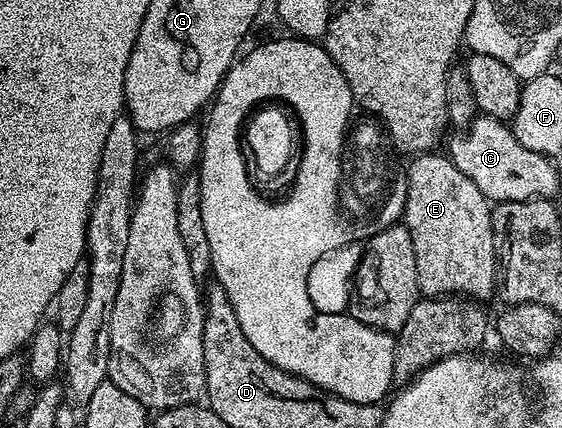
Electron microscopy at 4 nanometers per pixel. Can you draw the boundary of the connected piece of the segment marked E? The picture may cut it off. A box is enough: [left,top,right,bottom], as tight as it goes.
[404,154,500,302]

